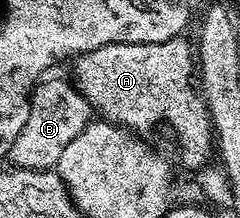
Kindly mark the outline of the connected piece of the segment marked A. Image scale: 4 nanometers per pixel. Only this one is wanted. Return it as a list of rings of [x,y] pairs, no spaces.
[[[181,35],[166,39],[166,43],[110,43],[89,53],[81,53],[75,58],[71,76],[80,94],[91,103],[93,110],[103,120],[126,129],[137,135],[147,134],[147,129],[165,121],[176,132],[180,140],[180,161],[188,169],[200,169],[214,157],[214,130],[212,117],[208,113],[208,102],[201,90],[194,84],[194,45]]]

